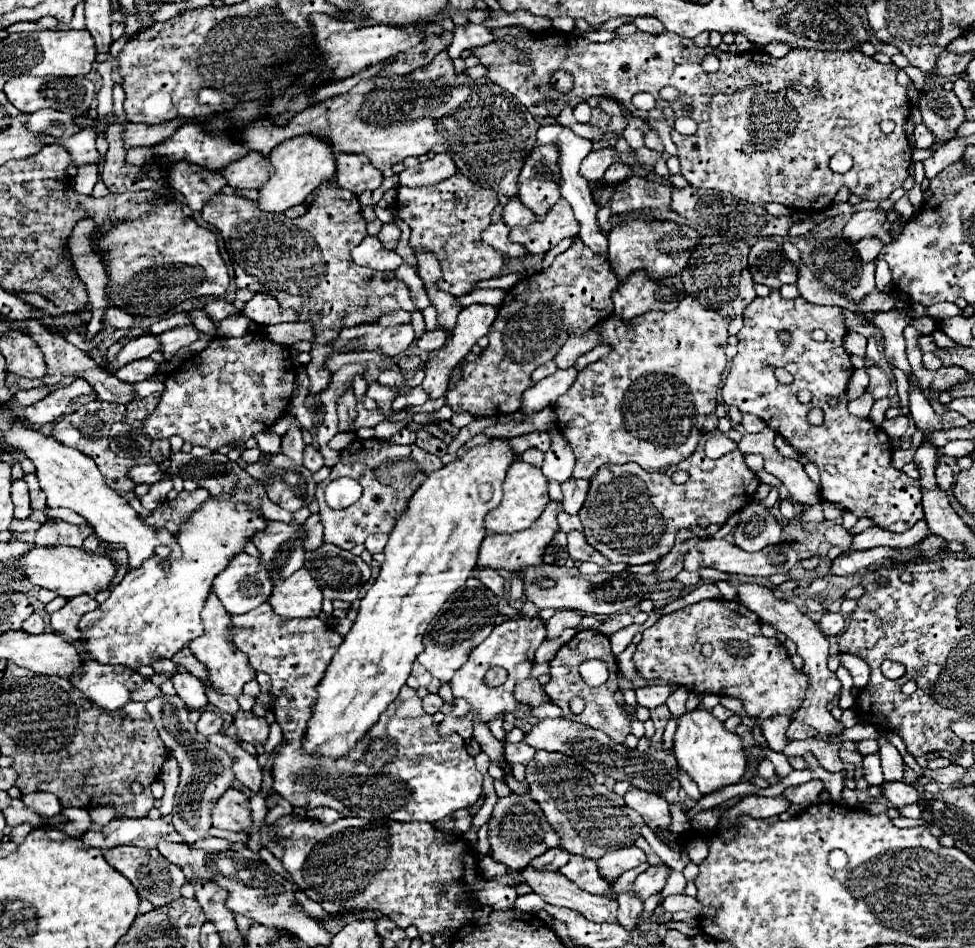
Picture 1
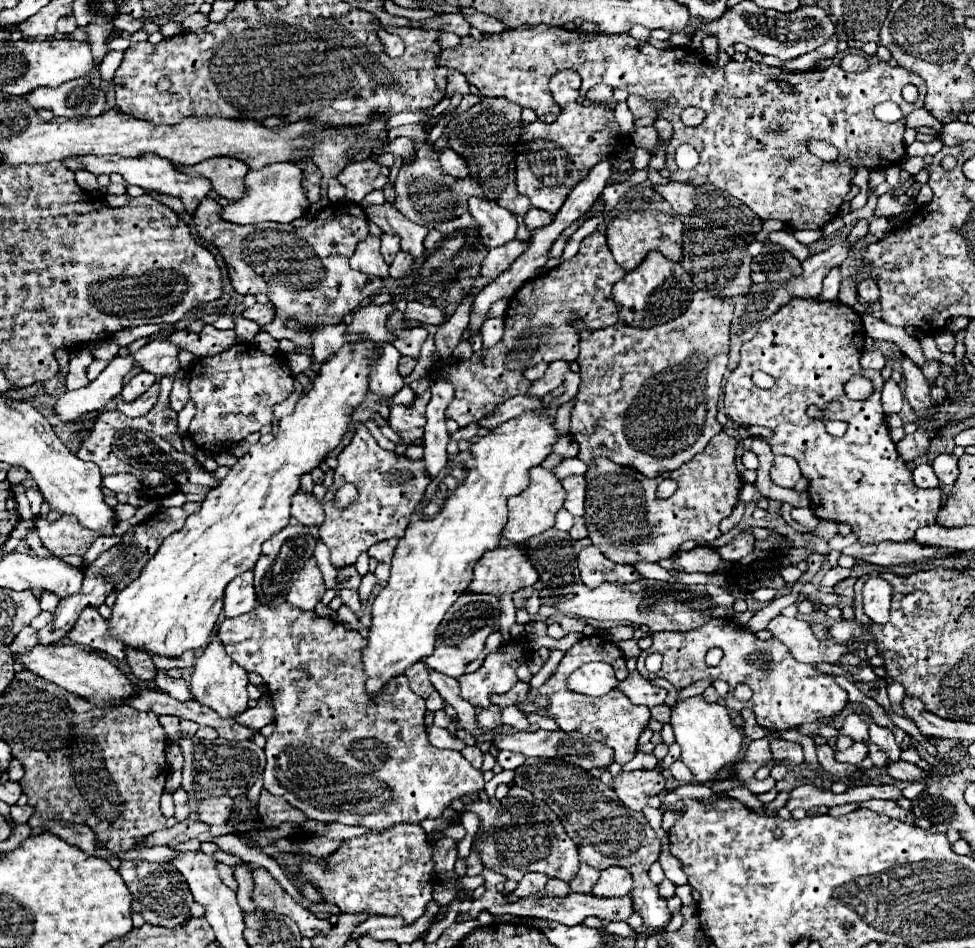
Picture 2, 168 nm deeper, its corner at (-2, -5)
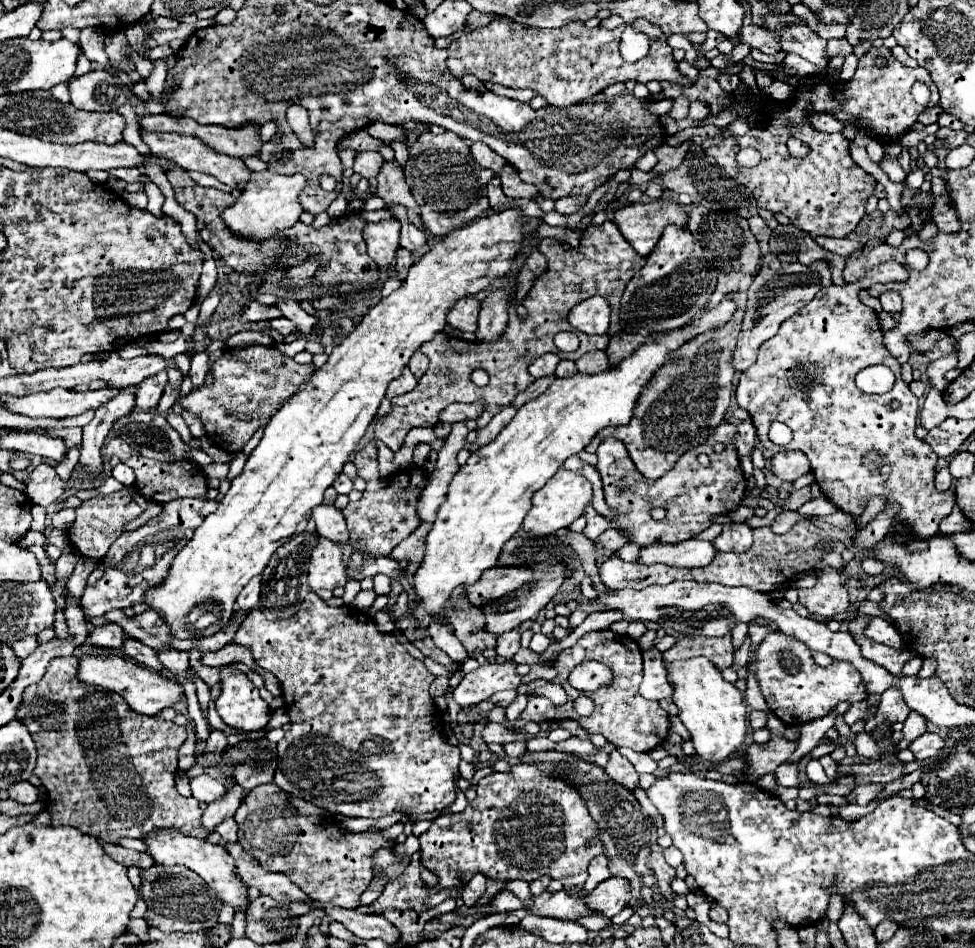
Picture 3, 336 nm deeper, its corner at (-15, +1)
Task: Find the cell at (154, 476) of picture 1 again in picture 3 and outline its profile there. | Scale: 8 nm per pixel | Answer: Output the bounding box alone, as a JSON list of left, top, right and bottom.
[113,464,135,486]

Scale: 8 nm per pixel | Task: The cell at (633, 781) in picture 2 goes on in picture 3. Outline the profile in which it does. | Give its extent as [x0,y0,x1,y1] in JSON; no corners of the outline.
[605,752,639,790]

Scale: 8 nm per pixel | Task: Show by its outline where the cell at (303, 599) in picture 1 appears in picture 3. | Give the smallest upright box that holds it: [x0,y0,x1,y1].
[307,538,347,592]

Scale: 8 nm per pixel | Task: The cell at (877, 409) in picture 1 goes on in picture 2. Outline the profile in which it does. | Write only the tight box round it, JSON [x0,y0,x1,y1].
[882,378,904,414]

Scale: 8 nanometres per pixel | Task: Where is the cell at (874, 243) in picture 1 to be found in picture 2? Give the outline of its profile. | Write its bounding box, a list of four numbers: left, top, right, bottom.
[858,278,880,304]

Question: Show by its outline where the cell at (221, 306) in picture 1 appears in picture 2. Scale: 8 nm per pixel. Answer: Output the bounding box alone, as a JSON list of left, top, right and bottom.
[234,316,262,342]

